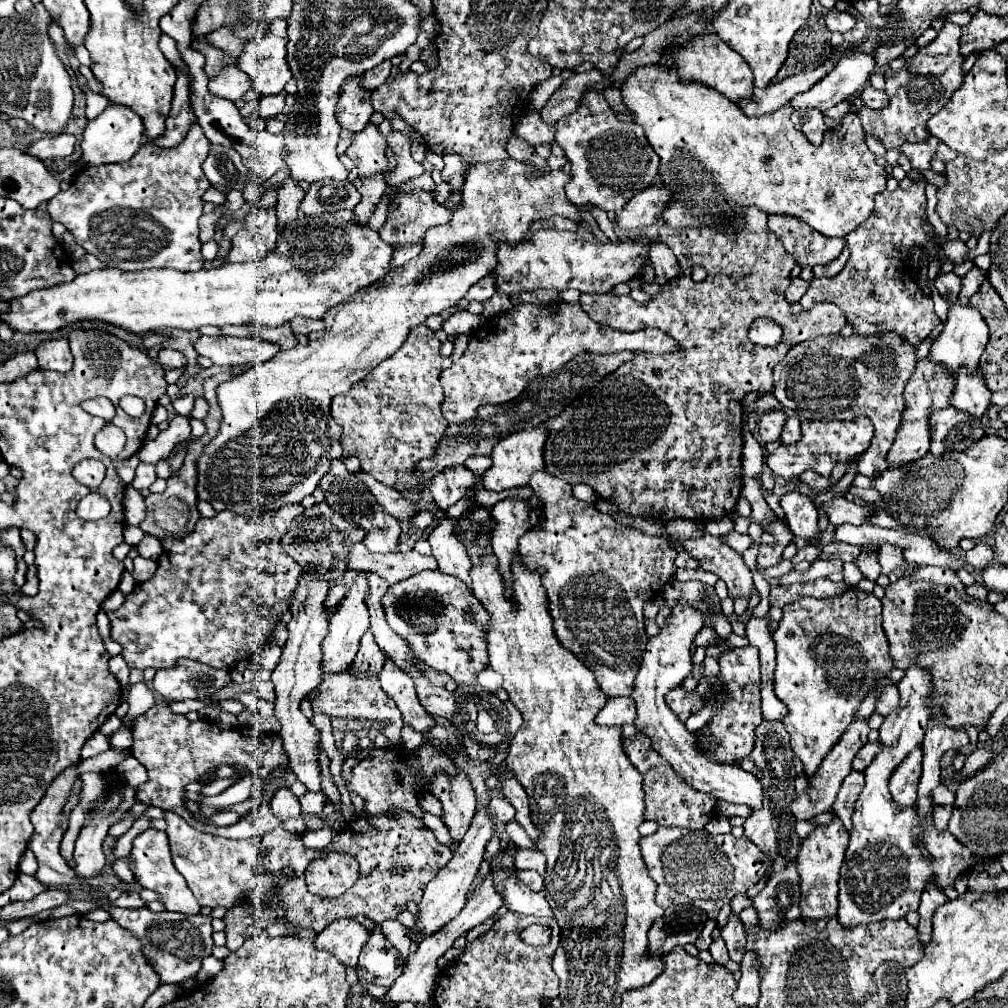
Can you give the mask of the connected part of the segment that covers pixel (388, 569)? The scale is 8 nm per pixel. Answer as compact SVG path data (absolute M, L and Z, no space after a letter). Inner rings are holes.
M346 541L346 547L348 547L348 571L368 571L378 574L390 583L398 583L402 579L408 579L420 571L434 571L438 565L436 565L436 559L432 555L420 555L418 551L408 551L408 553L373 553L369 551L362 543L360 546L350 545L349 541Z

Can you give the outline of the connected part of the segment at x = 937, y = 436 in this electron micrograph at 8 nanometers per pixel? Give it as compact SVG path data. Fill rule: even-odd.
M954 407L934 411L928 423L930 423L930 435L932 435L932 443L930 443L932 455L962 451L986 433L986 427L982 425L982 421L972 419L970 415L964 415Z

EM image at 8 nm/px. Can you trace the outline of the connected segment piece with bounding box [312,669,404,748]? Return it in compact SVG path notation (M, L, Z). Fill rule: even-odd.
M354 669L344 671L342 675L328 675L320 685L320 695L312 701L314 713L324 713L328 717L350 717L350 719L362 719L362 721L380 721L380 723L393 723L393 734L386 734L389 739L389 747L397 748L404 726L398 707L392 703L392 699L380 689L378 679L362 679L354 675Z

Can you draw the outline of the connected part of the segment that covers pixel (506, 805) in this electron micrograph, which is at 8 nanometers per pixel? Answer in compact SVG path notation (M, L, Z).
M494 797L494 799L490 799L488 807L490 807L492 815L494 815L498 821L502 821L502 823L508 823L508 821L514 819L514 807L512 807L510 801L504 799L504 797Z

